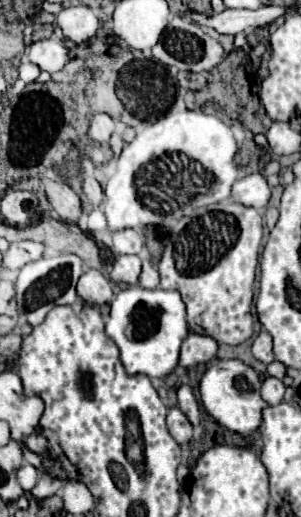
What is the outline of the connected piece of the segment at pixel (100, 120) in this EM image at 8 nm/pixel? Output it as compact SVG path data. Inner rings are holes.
M96 113L92 117L92 125L90 125L88 137L92 141L96 141L96 143L108 143L112 131L114 131L114 119L104 115L104 113Z

